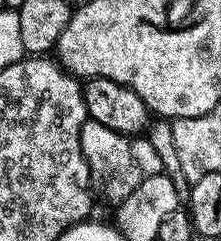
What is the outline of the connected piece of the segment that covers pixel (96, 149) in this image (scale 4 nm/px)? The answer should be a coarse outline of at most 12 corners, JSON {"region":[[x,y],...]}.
{"region":[[86,119],[80,134],[89,183],[119,202],[162,175],[148,138]]}

